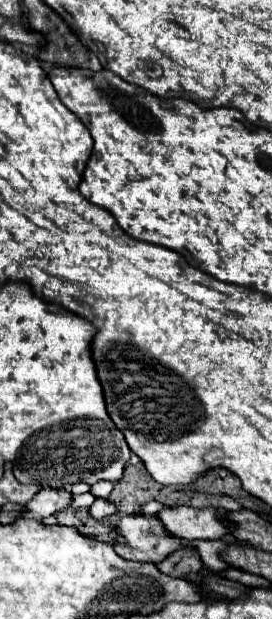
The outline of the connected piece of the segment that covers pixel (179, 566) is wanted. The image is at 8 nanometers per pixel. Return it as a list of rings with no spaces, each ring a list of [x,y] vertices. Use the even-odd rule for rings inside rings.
[[[180,547],[172,555],[168,555],[158,565],[158,569],[170,577],[190,577],[190,575],[198,575],[204,569],[204,565],[202,561],[198,561],[198,553],[194,549]]]

